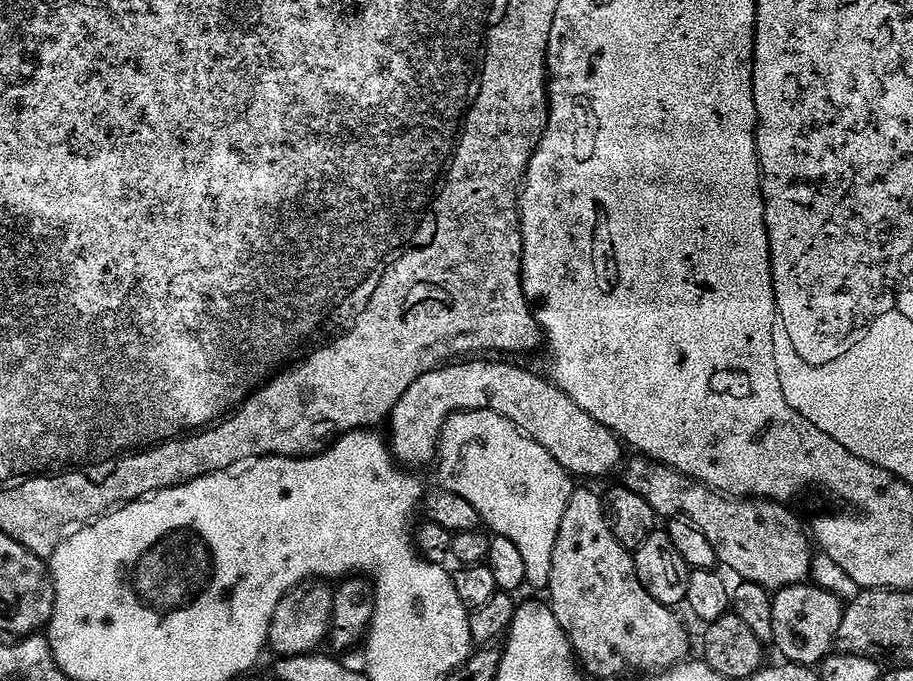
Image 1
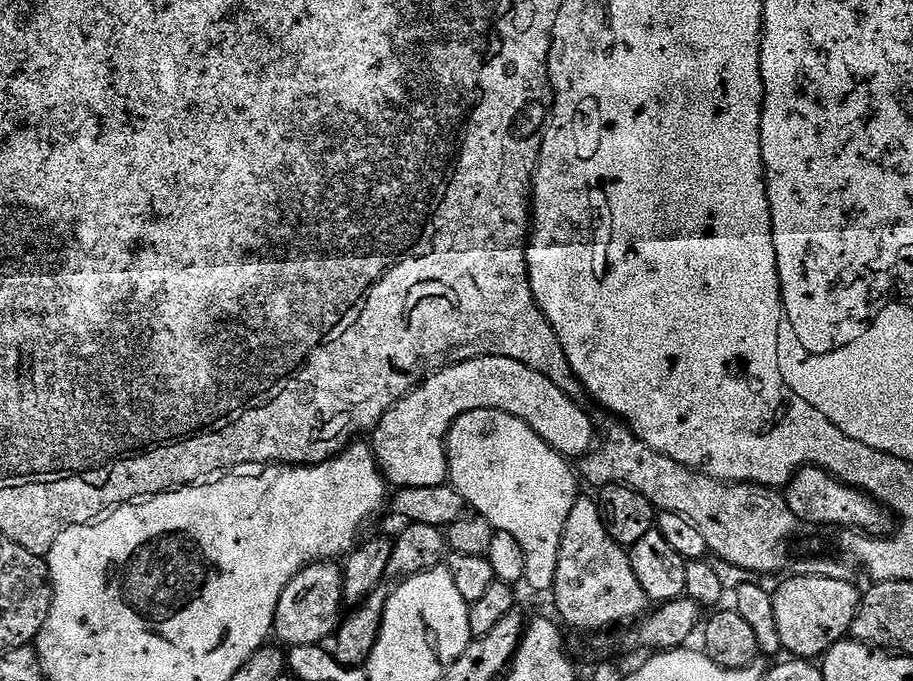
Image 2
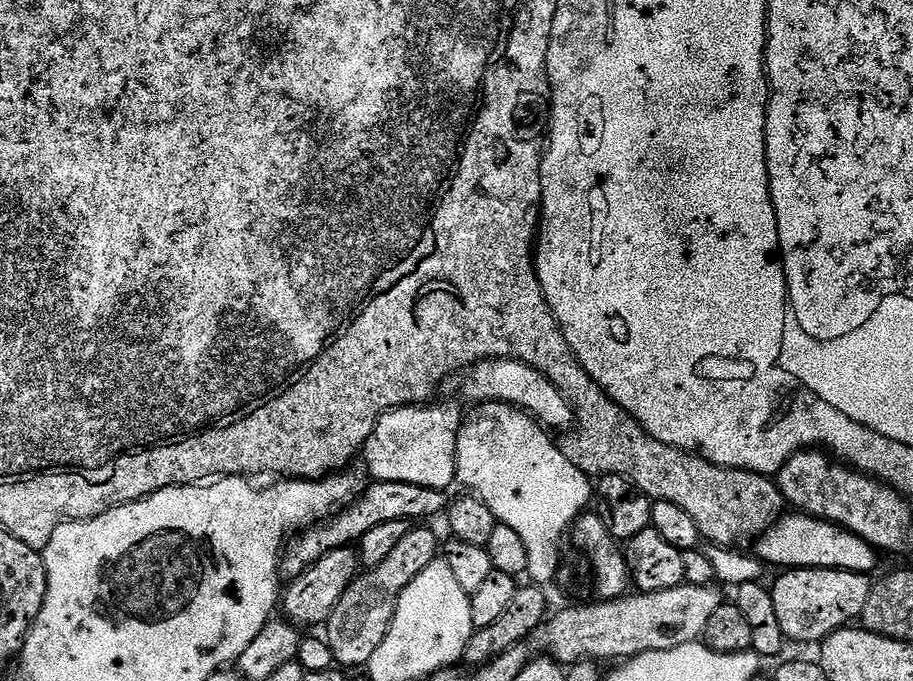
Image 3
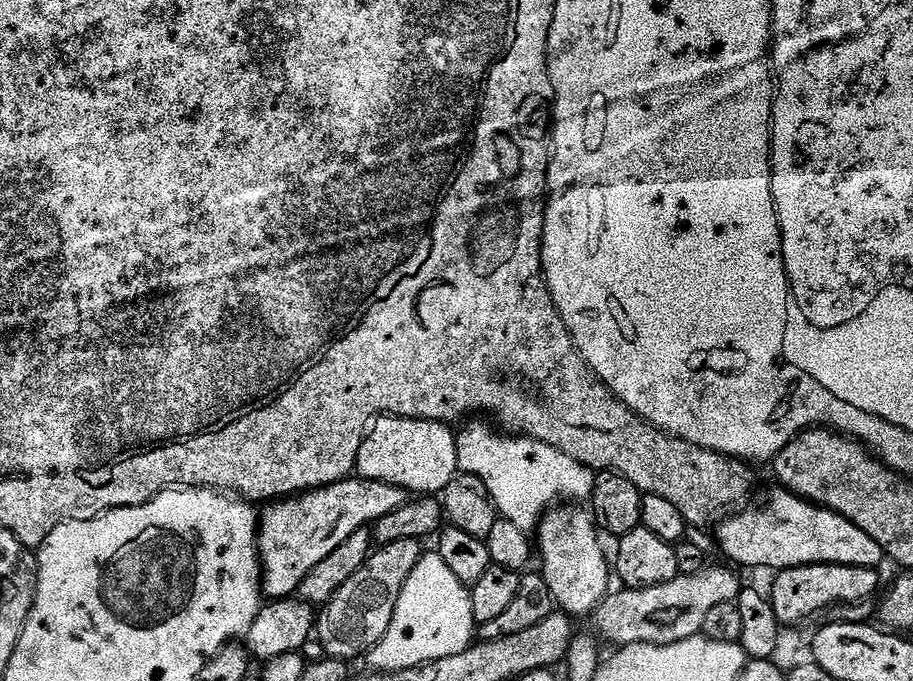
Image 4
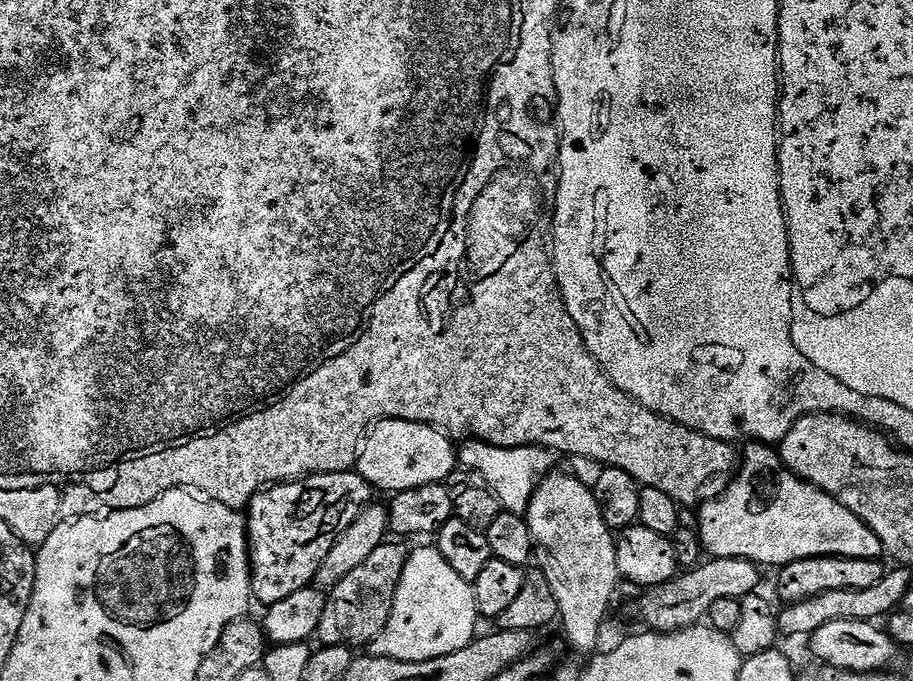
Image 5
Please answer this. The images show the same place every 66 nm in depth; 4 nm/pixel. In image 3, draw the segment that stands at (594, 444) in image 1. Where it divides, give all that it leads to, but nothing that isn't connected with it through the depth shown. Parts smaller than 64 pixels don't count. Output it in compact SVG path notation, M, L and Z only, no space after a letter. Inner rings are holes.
M481 360L463 373L464 396L472 402L499 402L513 404L524 412L529 412L540 424L548 428L568 428L574 424L574 409L568 399L560 393L554 381L536 368L523 364L520 360ZM429 402L419 406L393 408L376 421L370 438L364 443L362 461L368 467L371 479L376 482L410 482L414 486L426 486L441 490L451 489L456 478L456 439L460 429L462 411L456 404L436 404Z

